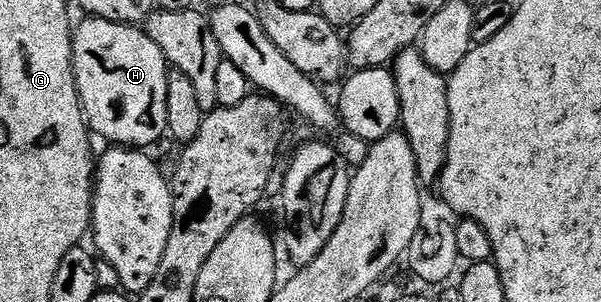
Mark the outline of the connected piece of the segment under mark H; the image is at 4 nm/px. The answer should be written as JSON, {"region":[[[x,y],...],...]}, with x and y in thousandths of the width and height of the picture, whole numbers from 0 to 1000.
{"region":[[[146,56],[125,86],[120,116],[120,232],[126,252],[126,298],[141,404],[155,444],[175,454],[193,487],[245,497],[268,450],[278,444],[276,288],[283,219],[270,182],[263,142],[250,129],[238,93],[220,76],[178,70],[168,56]]]}

